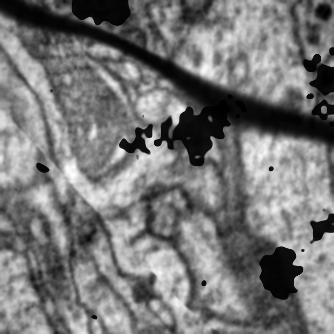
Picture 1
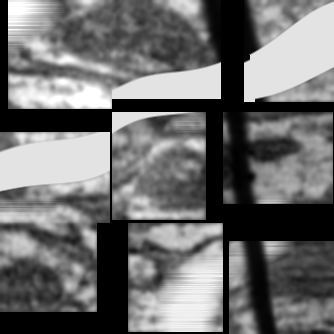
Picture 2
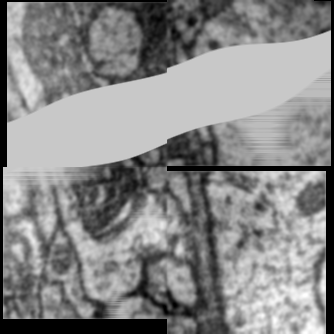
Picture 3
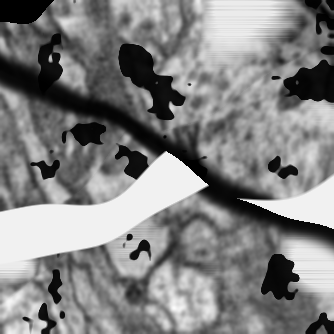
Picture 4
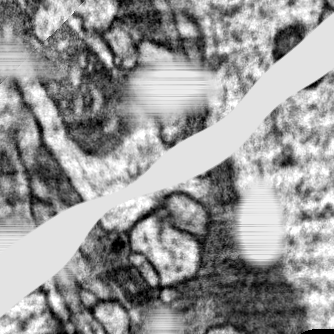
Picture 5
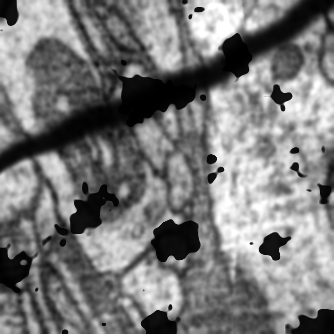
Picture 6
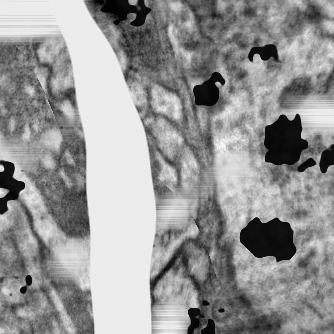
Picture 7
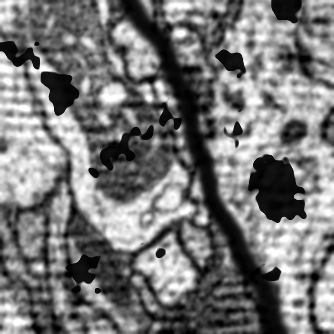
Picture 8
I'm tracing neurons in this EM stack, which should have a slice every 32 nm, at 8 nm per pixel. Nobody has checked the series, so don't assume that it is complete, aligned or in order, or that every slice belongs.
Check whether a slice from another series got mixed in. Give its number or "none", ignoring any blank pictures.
2

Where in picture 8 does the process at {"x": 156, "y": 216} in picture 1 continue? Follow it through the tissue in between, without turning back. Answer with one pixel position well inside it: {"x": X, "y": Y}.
{"x": 196, "y": 240}

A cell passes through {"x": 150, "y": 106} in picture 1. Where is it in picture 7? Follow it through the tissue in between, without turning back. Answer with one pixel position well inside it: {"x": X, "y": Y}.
{"x": 168, "y": 137}

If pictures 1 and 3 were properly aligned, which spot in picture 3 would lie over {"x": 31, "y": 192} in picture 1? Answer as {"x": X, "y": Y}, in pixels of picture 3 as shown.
{"x": 16, "y": 219}

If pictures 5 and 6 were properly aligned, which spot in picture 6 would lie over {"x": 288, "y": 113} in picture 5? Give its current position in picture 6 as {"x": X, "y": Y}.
{"x": 266, "y": 105}

